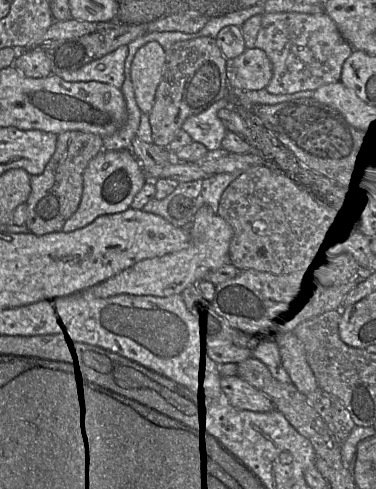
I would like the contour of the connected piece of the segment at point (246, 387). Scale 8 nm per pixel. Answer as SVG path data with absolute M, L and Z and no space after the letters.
M236 374L225 379L225 394L236 409L260 413L275 409L265 393Z

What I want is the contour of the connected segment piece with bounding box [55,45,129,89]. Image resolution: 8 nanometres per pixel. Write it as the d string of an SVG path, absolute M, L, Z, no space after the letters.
M121 45L78 70L63 71L55 68L55 74L70 82L98 81L121 89L125 80L125 60L128 53L128 45Z

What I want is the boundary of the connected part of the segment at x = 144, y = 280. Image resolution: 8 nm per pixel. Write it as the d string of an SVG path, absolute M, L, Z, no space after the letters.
M204 205L197 210L190 235L190 244L185 249L161 257L141 260L85 291L89 291L89 294L97 298L108 298L119 294L153 295L157 297L181 295L182 291L189 285L205 280L206 274L210 271L231 263L229 248L233 229L225 219L214 213L209 206Z

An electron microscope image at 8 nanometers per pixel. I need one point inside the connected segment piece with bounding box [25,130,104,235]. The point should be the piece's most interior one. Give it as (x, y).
(55, 196)

